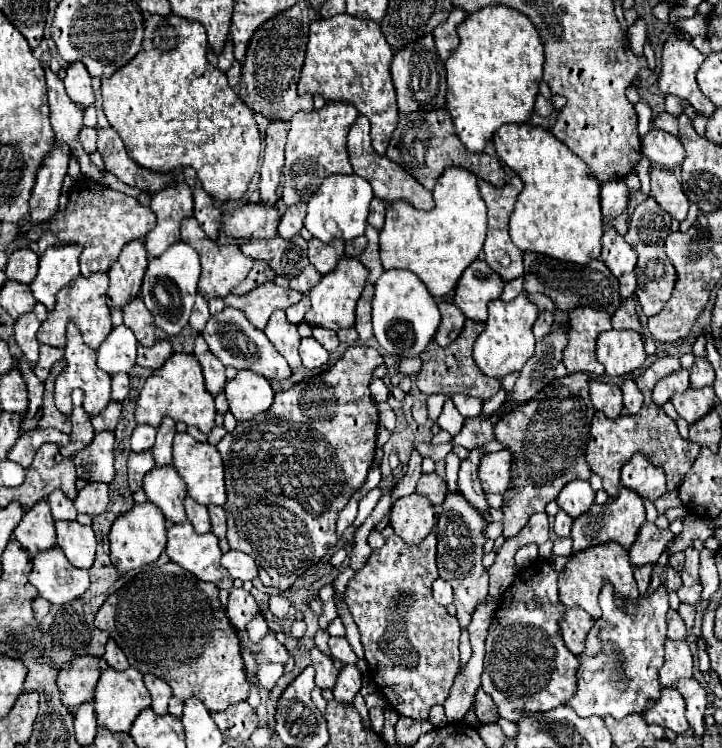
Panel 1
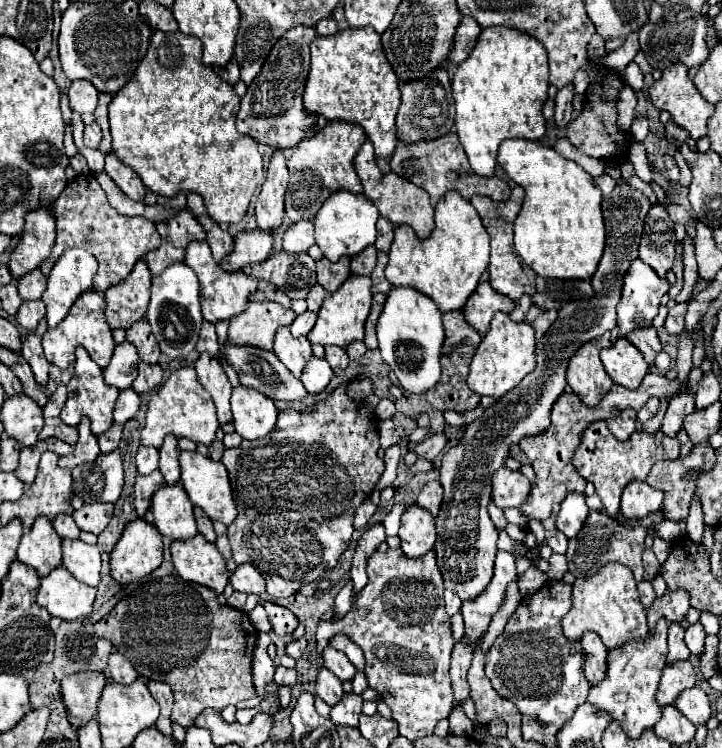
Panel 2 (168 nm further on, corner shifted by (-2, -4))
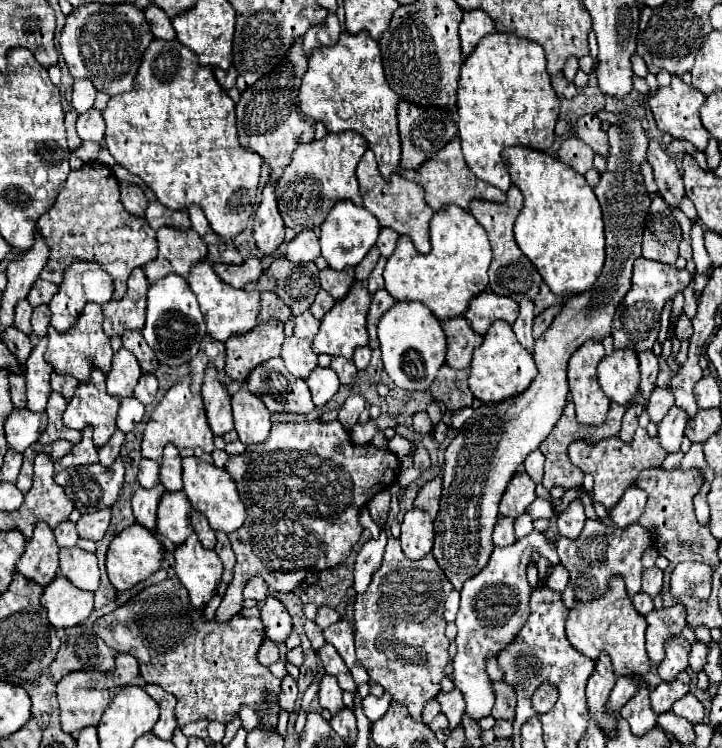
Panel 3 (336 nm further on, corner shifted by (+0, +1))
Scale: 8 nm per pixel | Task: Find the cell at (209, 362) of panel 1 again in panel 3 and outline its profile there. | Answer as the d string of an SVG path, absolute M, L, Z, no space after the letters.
M209 366L205 372L205 382L203 382L203 406L207 412L207 422L213 430L215 436L223 436L233 430L233 416L231 416L231 404L225 388L217 380L217 370L215 366Z

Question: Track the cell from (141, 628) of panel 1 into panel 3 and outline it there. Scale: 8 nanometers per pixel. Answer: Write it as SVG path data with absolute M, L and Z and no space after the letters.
M173 576L173 578L167 578L159 584L145 588L141 594L131 598L127 604L123 604L115 612L103 616L101 626L95 626L95 632L115 652L133 654L139 660L141 678L147 684L157 684L177 698L177 722L179 722L179 726L183 726L187 722L197 722L201 718L205 718L209 722L215 720L215 722L227 724L239 714L241 704L247 704L253 710L259 708L259 704L265 704L267 710L262 717L261 726L263 730L275 732L281 710L277 697L281 680L275 678L269 672L269 668L265 668L257 660L257 650L265 638L261 618L245 618L245 616L237 614L227 624L217 624L215 620L203 622L203 612L191 608L185 586L179 582L179 578Z

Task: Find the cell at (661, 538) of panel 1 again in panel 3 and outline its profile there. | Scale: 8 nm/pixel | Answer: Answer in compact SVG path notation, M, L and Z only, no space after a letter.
M651 568L643 572L643 592L649 594L651 598L655 598L661 592L663 586L663 572L659 568Z

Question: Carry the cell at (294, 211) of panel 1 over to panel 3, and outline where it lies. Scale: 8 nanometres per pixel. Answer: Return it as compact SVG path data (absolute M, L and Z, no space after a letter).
M303 230L301 234L295 236L295 240L287 244L285 258L293 264L305 264L305 262L315 262L319 254L321 248L319 248L317 234L313 230Z

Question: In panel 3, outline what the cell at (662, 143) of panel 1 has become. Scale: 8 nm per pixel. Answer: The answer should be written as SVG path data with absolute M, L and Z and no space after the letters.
M651 139L647 151L647 162L653 168L653 176L663 200L671 208L679 208L681 198L685 196L685 188L683 188L683 178L675 166L673 156L669 156L667 150L661 148L657 140Z

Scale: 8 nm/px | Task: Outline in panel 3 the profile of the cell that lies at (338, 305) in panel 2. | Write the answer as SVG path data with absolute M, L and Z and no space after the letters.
M365 280L355 282L349 294L343 300L339 300L321 320L319 334L313 340L313 352L327 356L343 356L347 360L353 360L355 348L369 344L369 336L365 330L365 316L369 312L369 302L371 302L371 294L367 292L367 282Z

